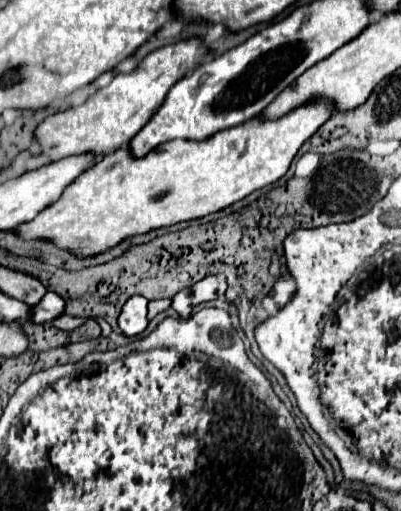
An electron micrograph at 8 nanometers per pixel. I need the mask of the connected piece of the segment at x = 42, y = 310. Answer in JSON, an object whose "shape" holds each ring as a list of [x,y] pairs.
{"shape":[[[47,292],[43,296],[43,302],[39,302],[39,306],[31,306],[31,320],[33,322],[51,322],[55,316],[63,314],[63,298],[57,296],[55,292]]]}

